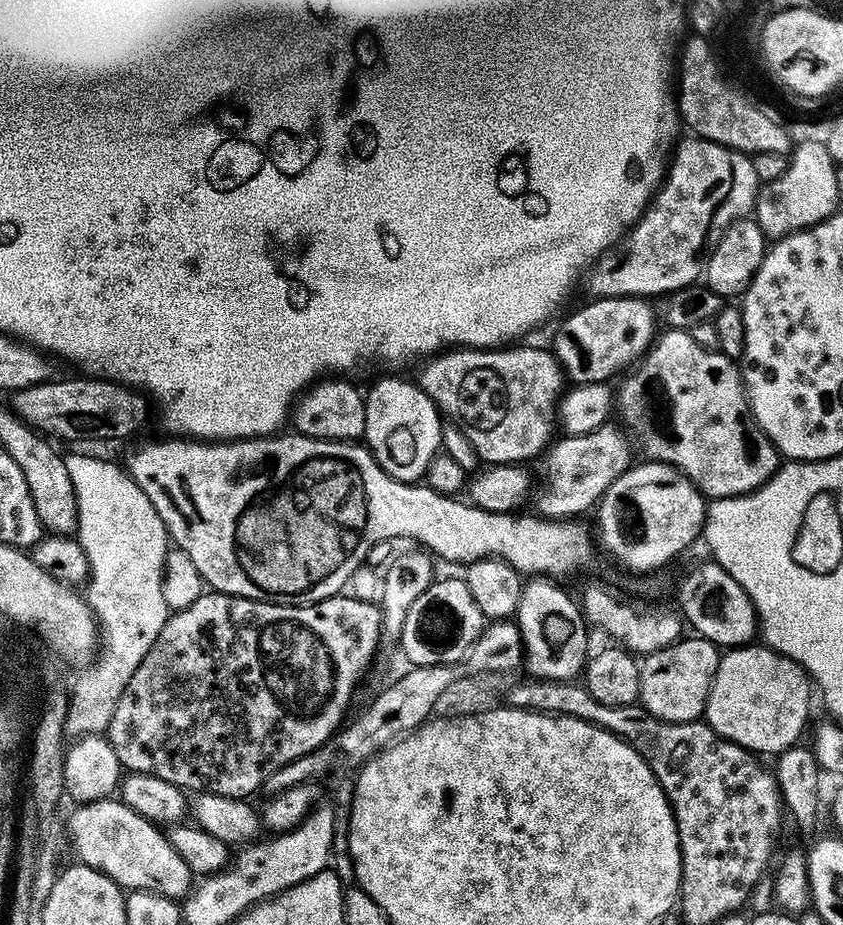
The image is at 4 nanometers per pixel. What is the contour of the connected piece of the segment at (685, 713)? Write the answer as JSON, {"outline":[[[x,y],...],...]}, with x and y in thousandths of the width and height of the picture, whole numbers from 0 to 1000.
{"outline":[[[809,690],[790,703],[763,710],[759,720],[758,760],[786,783],[824,783],[834,779],[840,769],[842,746],[852,729],[856,705],[841,692],[816,691]]]}

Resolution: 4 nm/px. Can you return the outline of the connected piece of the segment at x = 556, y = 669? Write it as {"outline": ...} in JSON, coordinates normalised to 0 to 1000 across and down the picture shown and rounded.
{"outline":[[[650,625],[630,626],[617,648],[614,678],[620,690],[622,715],[632,732],[642,735],[679,737],[696,722],[698,683],[700,676],[693,669],[687,652],[667,638],[658,628]]]}

